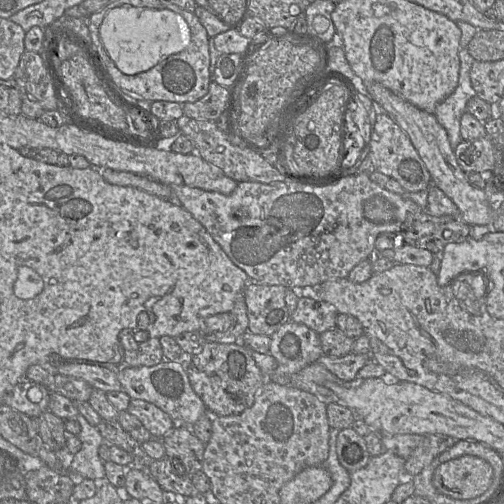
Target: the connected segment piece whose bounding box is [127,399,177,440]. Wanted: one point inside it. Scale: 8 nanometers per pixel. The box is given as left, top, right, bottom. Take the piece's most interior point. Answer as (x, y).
(156, 421)

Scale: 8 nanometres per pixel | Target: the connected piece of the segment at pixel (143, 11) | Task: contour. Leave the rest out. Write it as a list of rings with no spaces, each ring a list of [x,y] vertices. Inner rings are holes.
[[[131,5],[108,11],[100,25],[99,37],[112,62],[125,75],[151,69],[166,57],[183,51],[191,40],[189,27],[179,14]]]

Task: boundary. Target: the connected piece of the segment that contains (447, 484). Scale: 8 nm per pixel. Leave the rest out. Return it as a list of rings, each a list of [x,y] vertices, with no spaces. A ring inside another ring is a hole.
[[[464,455],[440,464],[432,482],[437,491],[447,497],[469,500],[488,490],[493,474],[493,468],[486,460]]]

